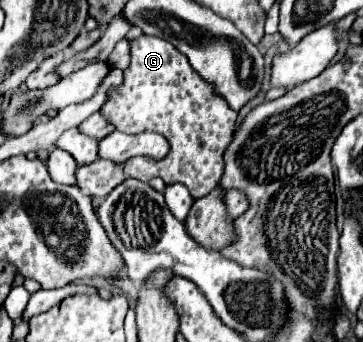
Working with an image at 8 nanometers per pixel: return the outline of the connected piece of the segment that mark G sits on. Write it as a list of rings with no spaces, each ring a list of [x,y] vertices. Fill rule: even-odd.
[[[138,36],[130,42],[130,56],[132,62],[124,70],[124,84],[118,92],[112,92],[100,112],[120,132],[162,134],[170,144],[170,152],[162,160],[150,156],[130,158],[124,164],[126,176],[142,182],[160,176],[166,186],[180,182],[190,190],[194,200],[210,194],[224,172],[224,152],[232,142],[238,114],[214,94],[212,86],[196,74],[188,58],[170,42],[154,36]]]

